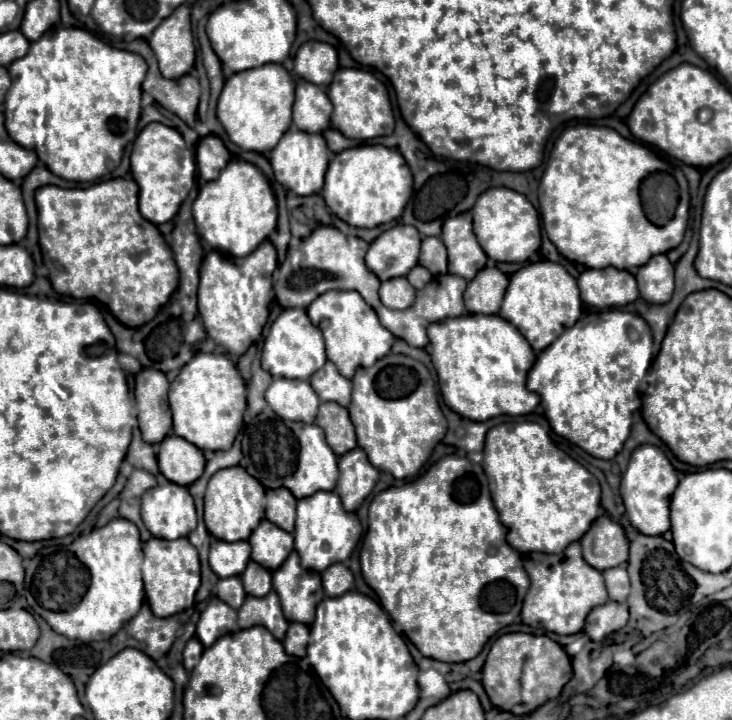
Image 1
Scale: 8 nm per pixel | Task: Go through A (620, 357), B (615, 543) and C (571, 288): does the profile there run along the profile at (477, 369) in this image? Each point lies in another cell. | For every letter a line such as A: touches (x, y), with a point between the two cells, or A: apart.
A: touches (527, 386)
B: apart
C: touches (518, 331)

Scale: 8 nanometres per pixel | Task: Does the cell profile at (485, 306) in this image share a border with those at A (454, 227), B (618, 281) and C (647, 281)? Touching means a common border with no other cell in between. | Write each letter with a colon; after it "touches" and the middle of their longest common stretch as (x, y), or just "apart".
A: touches (477, 272)
B: apart
C: apart

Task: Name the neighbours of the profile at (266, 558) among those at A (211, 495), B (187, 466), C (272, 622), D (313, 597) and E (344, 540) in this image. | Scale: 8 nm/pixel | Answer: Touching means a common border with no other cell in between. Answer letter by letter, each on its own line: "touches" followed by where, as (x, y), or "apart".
A: touches (255, 528)
B: apart
C: apart
D: touches (283, 562)
E: touches (293, 541)

